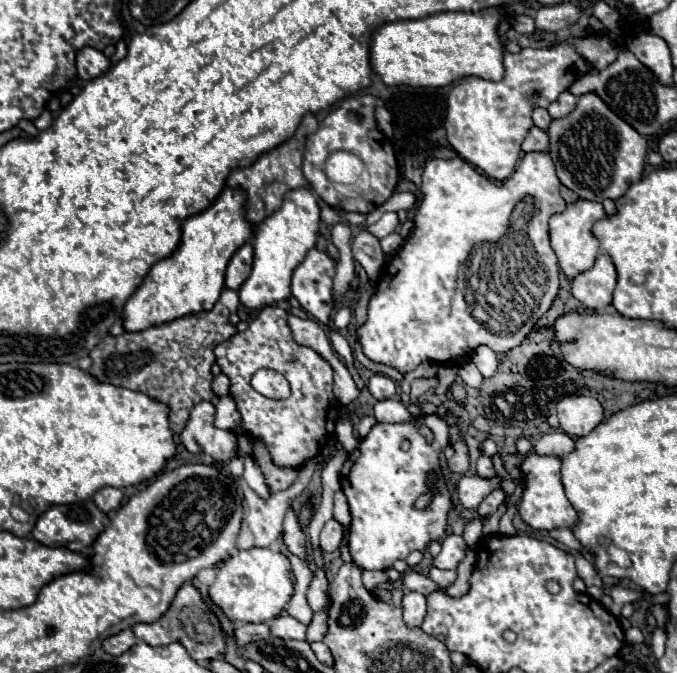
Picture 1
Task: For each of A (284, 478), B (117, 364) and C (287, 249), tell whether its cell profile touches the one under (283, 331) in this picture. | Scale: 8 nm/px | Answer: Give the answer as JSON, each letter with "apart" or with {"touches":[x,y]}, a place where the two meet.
{"A":{"touches":[270,456]},"B":{"touches":[220,342]},"C":{"touches":[265,305]}}

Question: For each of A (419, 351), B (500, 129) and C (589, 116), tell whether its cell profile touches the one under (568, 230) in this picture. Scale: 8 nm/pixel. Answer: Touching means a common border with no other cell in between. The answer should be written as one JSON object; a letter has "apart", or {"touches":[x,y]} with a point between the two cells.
{"A":{"touches":[549,239]},"B":"apart","C":{"touches":[590,200]}}

